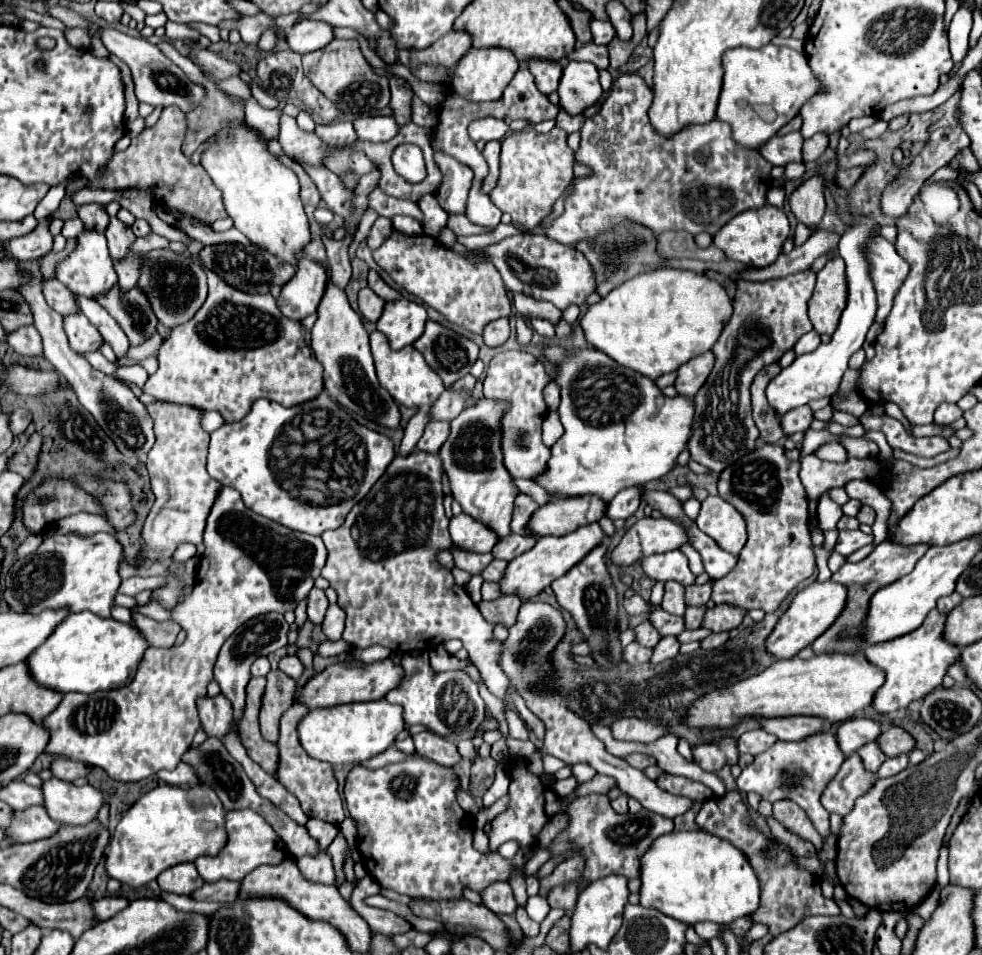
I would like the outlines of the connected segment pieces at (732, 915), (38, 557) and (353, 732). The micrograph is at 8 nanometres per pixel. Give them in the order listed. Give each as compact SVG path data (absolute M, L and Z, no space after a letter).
M692 830L692 832L670 832L666 836L660 836L654 844L654 848L650 848L650 852L646 852L646 856L642 856L642 890L640 890L640 904L642 906L652 906L652 908L658 908L660 912L664 912L666 916L672 916L674 920L680 920L684 924L696 924L696 922L704 922L704 920L710 920L710 922L720 922L720 924L730 924L732 920L740 918L740 916L748 916L748 914L754 914L760 906L760 880L754 872L754 868L750 866L750 862L746 860L746 856L734 848L730 842L714 836L714 834L708 834L704 830Z
M98 532L88 538L80 538L74 534L52 534L50 538L44 538L44 542L34 554L20 558L12 564L12 568L4 578L4 602L12 612L18 612L18 614L36 616L40 610L68 608L68 612L90 610L96 616L106 618L110 616L110 608L114 604L114 596L120 586L120 576L118 576L120 558L122 558L122 546L110 534Z
M384 698L358 704L342 704L332 708L318 708L298 724L298 736L302 748L316 760L336 764L358 764L384 752L396 736L404 730L402 706L390 704Z

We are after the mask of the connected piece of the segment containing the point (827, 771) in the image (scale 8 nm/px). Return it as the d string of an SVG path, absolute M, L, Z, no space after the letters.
M830 732L810 736L800 742L778 740L774 746L770 746L762 754L758 754L754 758L754 762L742 770L736 784L738 784L740 792L744 792L744 794L756 792L762 798L766 798L768 802L778 802L778 800L796 802L806 812L806 816L812 820L818 834L822 838L826 838L826 836L830 836L830 822L828 822L828 812L820 804L820 794L838 774L844 760L846 760L846 756L842 754L842 750L838 746L836 736Z

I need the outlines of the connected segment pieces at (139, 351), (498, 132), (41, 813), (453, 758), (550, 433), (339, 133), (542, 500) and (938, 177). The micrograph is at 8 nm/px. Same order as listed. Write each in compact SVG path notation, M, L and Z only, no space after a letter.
M154 334L152 340L148 340L146 344L138 346L138 348L130 346L130 358L132 358L132 362L134 362L134 360L136 360L136 362L142 362L142 360L146 360L146 358L150 358L150 356L158 356L160 344L162 344L160 334Z
M485 117L482 120L474 120L468 126L468 134L474 142L484 140L502 140L510 132L510 126L504 120L498 120L494 117Z
M44 806L26 808L22 812L16 812L10 828L6 830L6 836L12 836L16 842L36 842L50 838L58 832L60 824L56 824Z
M420 732L420 734L414 734L412 738L414 738L418 754L422 754L442 766L454 766L460 760L456 744L442 740L440 736L436 736L432 732Z
M554 410L554 412L550 412L550 414L546 416L542 430L544 430L542 440L544 440L544 444L546 444L546 446L552 446L552 444L562 436L564 428L562 428L562 424L560 424L560 420L558 420L558 412L556 412L556 410Z
M338 122L338 124L316 126L316 134L326 144L344 144L344 142L354 142L358 138L352 122Z
M514 480L514 484L518 486L520 492L526 492L534 502L538 502L540 506L546 504L546 492L542 492L542 488L538 488L538 484L534 484L532 480Z
M942 166L938 172L934 172L934 176L930 176L926 182L950 182L956 180L956 172L950 170L950 166Z

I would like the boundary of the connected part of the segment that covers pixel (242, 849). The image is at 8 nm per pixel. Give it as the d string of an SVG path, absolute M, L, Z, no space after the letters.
M250 810L228 812L226 830L228 830L228 844L222 848L222 852L218 852L216 856L200 856L194 862L204 882L214 882L220 878L242 880L246 874L250 874L254 868L262 864L282 864L286 858L290 858L290 852L284 846L282 838L258 812Z

